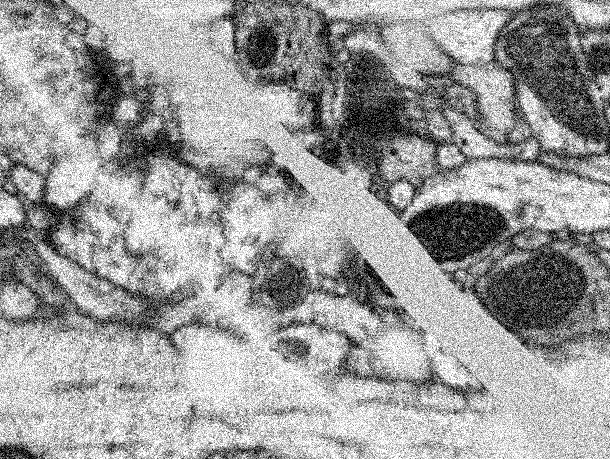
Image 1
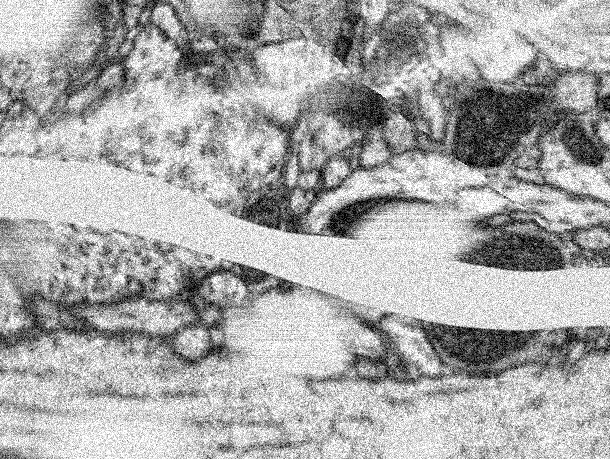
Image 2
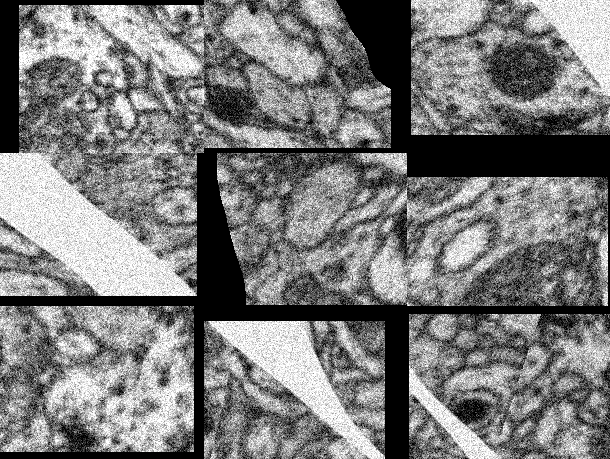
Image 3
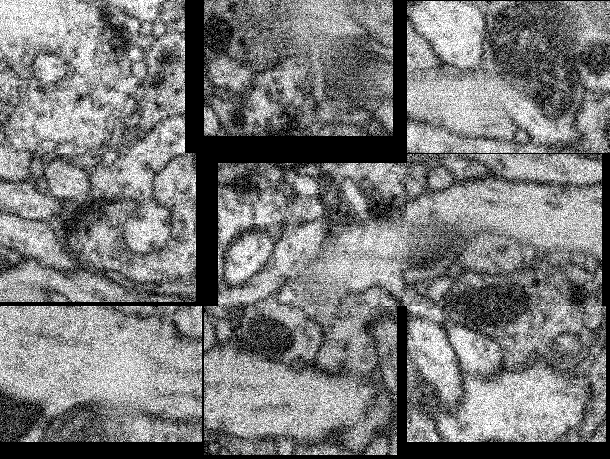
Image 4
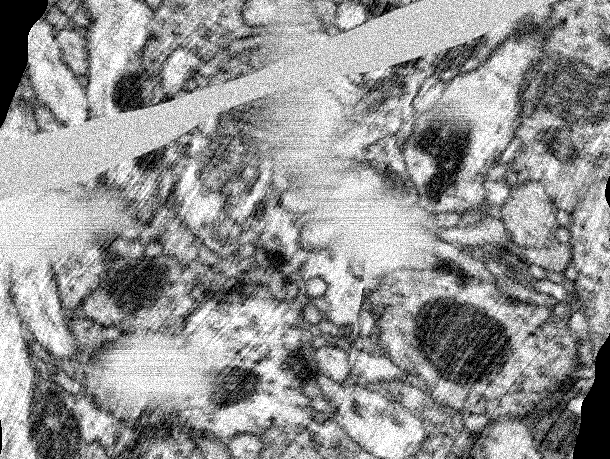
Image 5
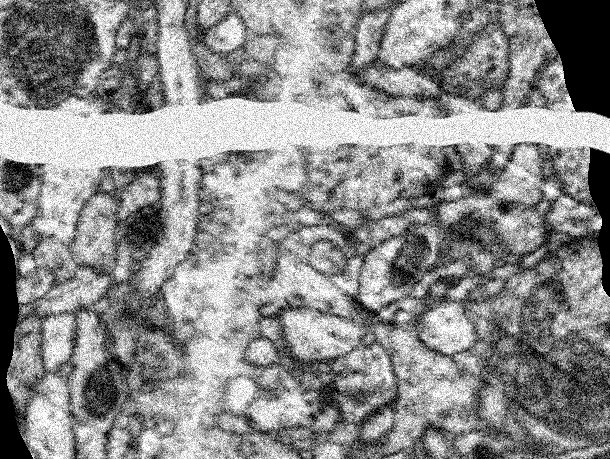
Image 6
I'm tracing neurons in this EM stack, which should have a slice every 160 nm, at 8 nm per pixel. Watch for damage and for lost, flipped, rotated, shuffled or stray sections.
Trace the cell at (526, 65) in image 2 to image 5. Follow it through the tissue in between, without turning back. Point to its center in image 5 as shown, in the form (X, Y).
(33, 288)

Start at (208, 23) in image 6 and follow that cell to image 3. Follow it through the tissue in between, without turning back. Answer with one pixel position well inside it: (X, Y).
(53, 318)

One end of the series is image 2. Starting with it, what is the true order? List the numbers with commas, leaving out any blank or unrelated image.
2, 1, 4, 6, 3, 5

